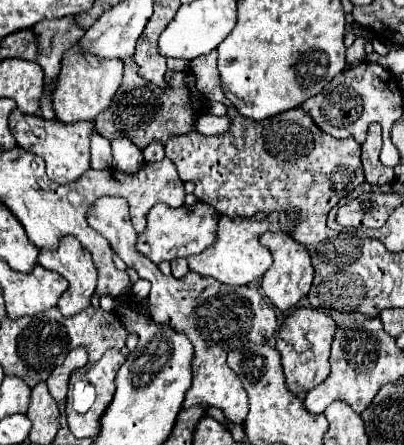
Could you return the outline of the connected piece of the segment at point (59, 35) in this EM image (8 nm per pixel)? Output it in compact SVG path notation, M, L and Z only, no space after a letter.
M72 16L44 20L36 24L32 30L36 32L40 44L40 56L36 62L44 70L44 82L50 82L56 78L54 72L60 70L60 60L64 52L70 46L74 46L80 40L80 36L84 36L84 30L76 26Z

